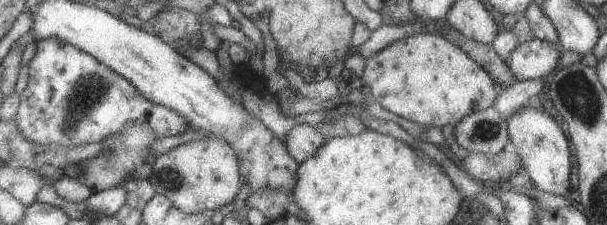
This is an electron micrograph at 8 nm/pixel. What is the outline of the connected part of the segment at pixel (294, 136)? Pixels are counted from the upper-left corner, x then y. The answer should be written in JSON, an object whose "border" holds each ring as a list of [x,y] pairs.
{"border":[[[303,123],[293,126],[284,141],[291,155],[299,163],[303,163],[314,156],[327,140],[328,138],[320,132],[318,127]]]}

